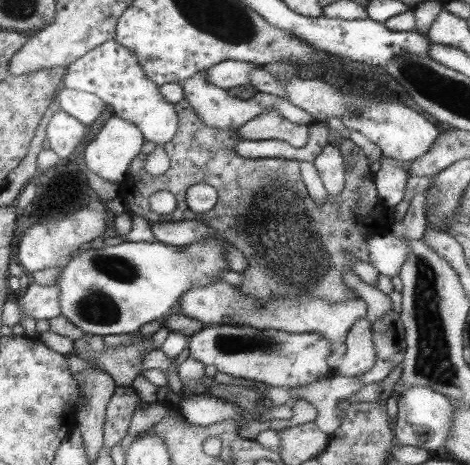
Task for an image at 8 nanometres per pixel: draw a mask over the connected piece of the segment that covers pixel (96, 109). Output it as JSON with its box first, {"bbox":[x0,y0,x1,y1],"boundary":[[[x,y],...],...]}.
{"bbox":[58,88,104,125],"boundary":[[[60,88],[58,101],[60,110],[75,116],[84,125],[94,123],[100,117],[100,113],[104,111],[104,103],[98,99],[97,95],[74,88]]]}

